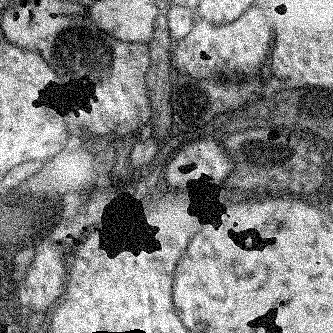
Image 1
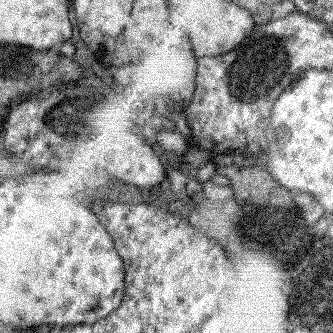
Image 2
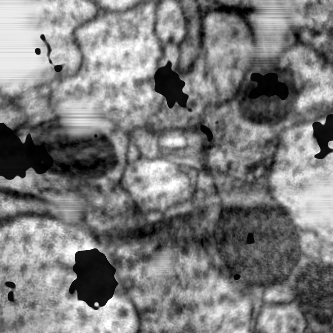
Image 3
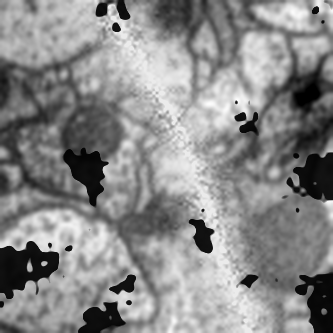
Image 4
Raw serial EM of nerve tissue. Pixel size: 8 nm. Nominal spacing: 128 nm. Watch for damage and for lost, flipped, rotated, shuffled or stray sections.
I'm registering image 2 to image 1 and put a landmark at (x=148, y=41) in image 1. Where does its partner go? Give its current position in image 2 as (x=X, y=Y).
(x=186, y=50)

